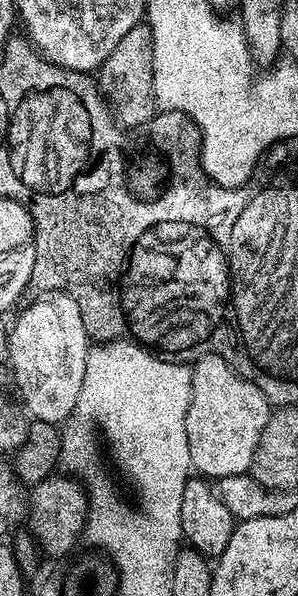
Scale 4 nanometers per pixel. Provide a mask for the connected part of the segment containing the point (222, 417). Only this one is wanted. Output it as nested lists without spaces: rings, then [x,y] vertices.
[[[214,353],[197,359],[191,371],[192,395],[186,412],[186,444],[190,448],[192,470],[208,480],[249,473],[262,428],[268,423],[268,397]]]

